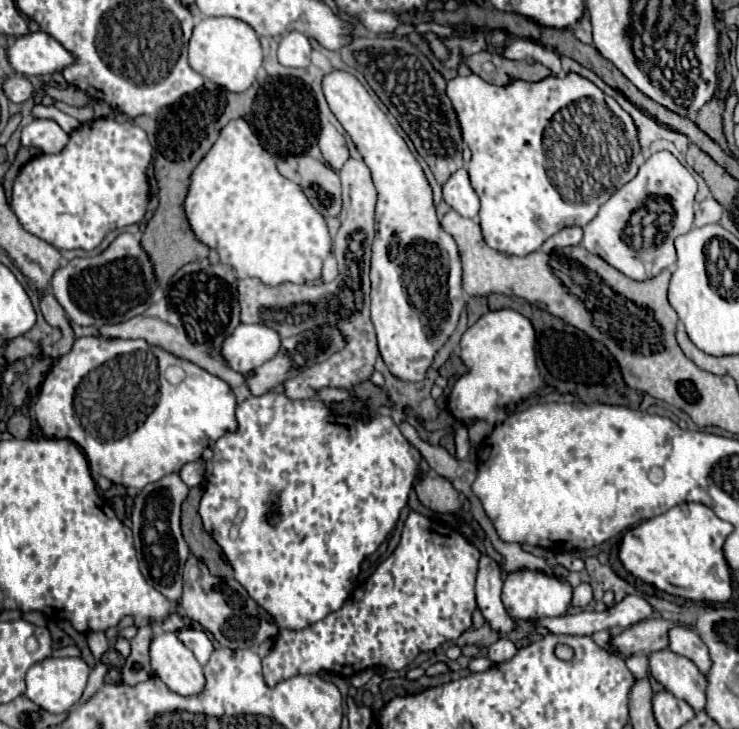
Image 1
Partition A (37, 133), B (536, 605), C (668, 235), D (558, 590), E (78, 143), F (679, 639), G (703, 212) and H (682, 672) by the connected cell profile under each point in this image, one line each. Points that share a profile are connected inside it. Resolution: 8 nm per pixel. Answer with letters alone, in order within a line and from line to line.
A
B D
C
E
F
G
H

